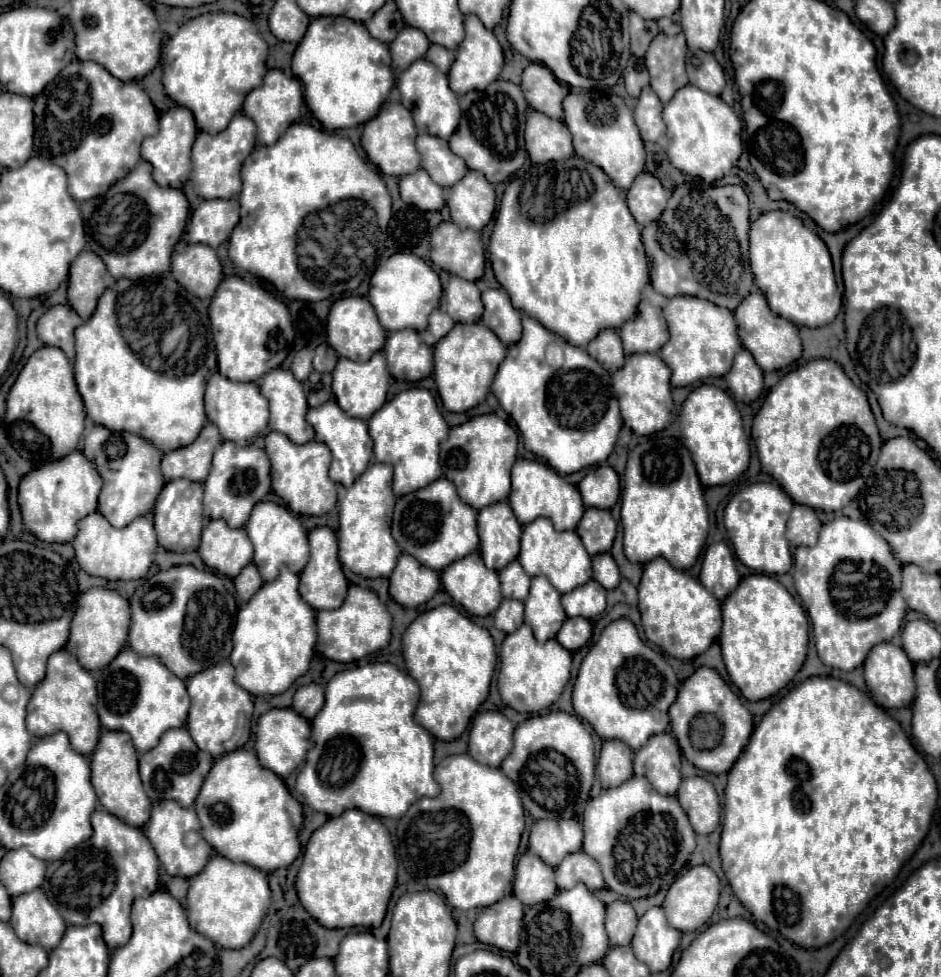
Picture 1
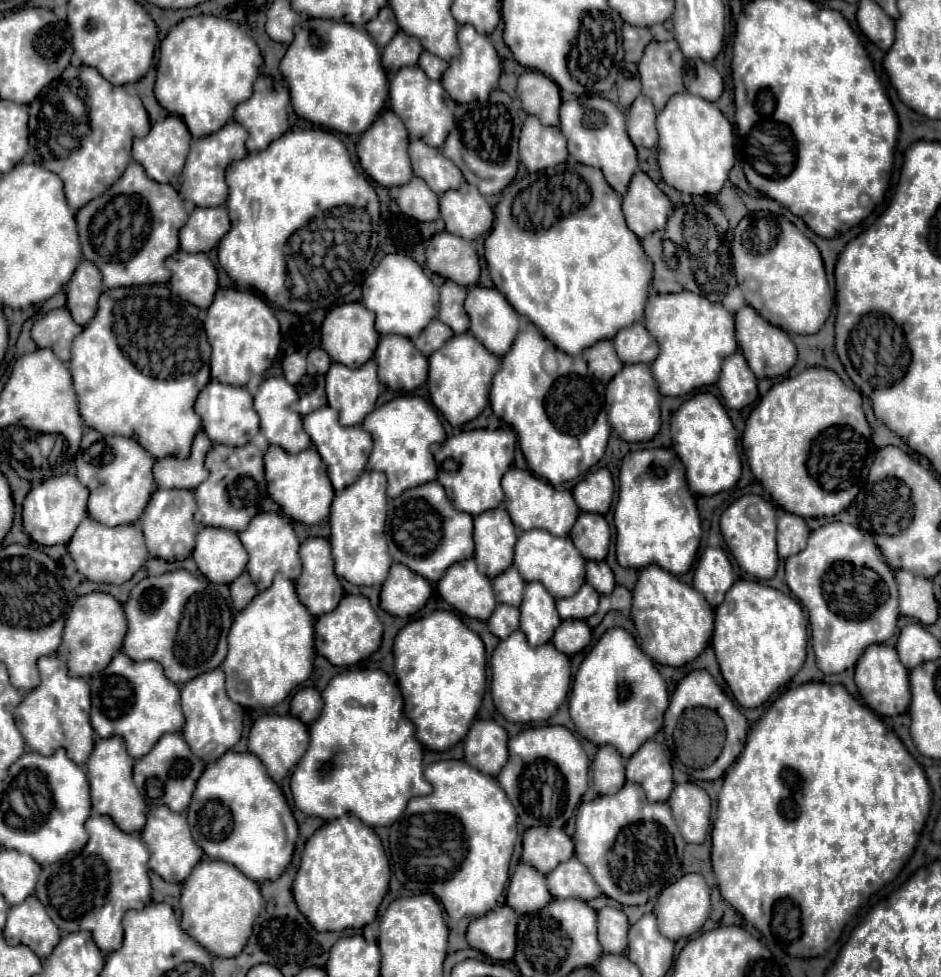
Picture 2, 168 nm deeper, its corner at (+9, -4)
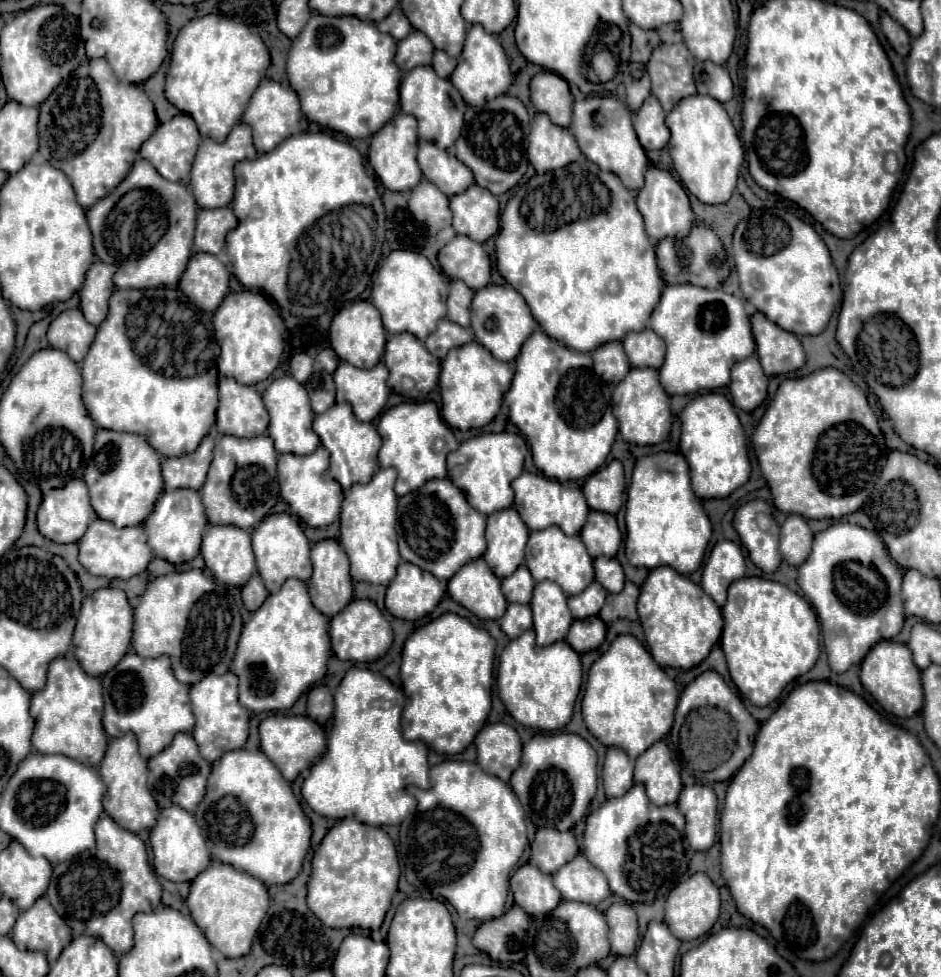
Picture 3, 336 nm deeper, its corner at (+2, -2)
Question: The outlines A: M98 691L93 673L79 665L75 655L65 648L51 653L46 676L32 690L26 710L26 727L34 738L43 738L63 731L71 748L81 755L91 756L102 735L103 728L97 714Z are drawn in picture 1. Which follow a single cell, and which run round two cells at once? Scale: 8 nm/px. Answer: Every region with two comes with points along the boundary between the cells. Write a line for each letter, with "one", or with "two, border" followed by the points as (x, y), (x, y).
A: one

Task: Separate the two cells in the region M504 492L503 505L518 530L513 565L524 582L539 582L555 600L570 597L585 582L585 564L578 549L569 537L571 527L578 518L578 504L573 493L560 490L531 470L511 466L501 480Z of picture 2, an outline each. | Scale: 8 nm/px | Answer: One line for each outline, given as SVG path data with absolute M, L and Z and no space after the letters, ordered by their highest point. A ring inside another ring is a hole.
M511 466L511 469L503 475L501 486L504 492L503 505L518 531L538 528L549 531L557 537L566 537L569 536L575 519L581 513L571 491L559 491L555 486L531 473L529 469L524 470Z
M543 529L518 531L513 565L524 582L539 582L553 595L555 600L570 597L578 592L585 582L585 564L571 537L557 537Z

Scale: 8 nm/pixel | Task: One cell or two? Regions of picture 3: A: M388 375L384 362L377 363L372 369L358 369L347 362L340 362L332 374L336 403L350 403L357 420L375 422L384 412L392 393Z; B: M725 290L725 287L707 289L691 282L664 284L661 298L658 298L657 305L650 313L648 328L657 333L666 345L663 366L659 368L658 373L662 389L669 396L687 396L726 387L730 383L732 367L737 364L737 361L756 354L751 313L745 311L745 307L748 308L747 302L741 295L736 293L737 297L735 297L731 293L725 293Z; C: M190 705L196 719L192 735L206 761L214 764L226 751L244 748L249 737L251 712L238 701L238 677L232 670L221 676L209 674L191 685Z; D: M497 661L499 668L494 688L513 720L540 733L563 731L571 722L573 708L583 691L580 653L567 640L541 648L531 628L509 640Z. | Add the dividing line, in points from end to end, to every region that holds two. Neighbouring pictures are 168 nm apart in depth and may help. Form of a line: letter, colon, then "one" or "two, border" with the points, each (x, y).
A: one
B: one
C: one
D: one

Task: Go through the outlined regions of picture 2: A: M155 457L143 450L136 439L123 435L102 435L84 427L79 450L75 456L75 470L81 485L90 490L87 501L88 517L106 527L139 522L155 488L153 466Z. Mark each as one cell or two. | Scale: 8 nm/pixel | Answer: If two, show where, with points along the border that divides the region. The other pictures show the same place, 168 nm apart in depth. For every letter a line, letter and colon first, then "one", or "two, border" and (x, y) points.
A: one

